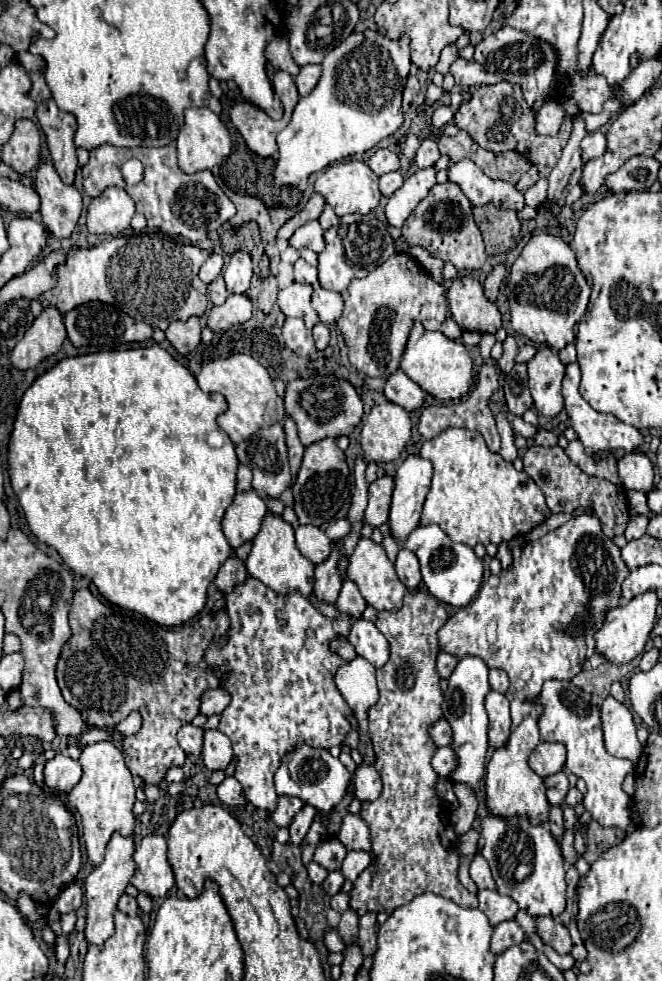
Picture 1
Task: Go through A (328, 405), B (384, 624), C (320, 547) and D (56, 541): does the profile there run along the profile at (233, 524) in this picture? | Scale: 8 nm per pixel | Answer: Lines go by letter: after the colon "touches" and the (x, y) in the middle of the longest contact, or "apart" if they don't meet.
A: apart
B: apart
C: apart
D: touches (221, 522)

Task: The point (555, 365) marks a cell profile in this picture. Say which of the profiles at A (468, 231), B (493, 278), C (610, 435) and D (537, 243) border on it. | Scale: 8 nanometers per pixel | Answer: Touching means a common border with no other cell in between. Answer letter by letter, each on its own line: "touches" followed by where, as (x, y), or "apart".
A: apart
B: apart
C: touches (560, 387)
D: touches (549, 347)

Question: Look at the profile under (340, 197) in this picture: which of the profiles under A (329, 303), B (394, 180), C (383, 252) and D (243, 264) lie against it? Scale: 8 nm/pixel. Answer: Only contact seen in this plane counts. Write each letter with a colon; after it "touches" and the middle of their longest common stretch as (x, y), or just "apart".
A: apart
B: touches (378, 186)
C: touches (355, 213)
D: apart

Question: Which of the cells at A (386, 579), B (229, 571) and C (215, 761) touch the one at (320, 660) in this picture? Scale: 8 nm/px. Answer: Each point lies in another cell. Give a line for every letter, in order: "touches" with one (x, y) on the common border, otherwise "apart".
A: apart
B: touches (237, 585)
C: touches (227, 737)

